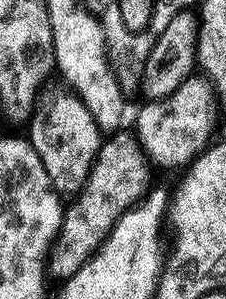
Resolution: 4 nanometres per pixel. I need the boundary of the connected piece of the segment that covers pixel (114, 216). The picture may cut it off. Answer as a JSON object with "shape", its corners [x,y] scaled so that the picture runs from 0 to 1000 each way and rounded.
{"shape":[[[504,458],[491,472],[447,475],[434,522],[420,525],[398,579],[381,589],[358,632],[345,635],[314,686],[288,689],[274,749],[230,823],[212,839],[212,870],[195,900],[243,926],[257,946],[319,923],[381,870],[451,819],[496,759],[540,722],[593,692],[650,642],[650,535],[615,505],[606,475],[575,458]]]}

